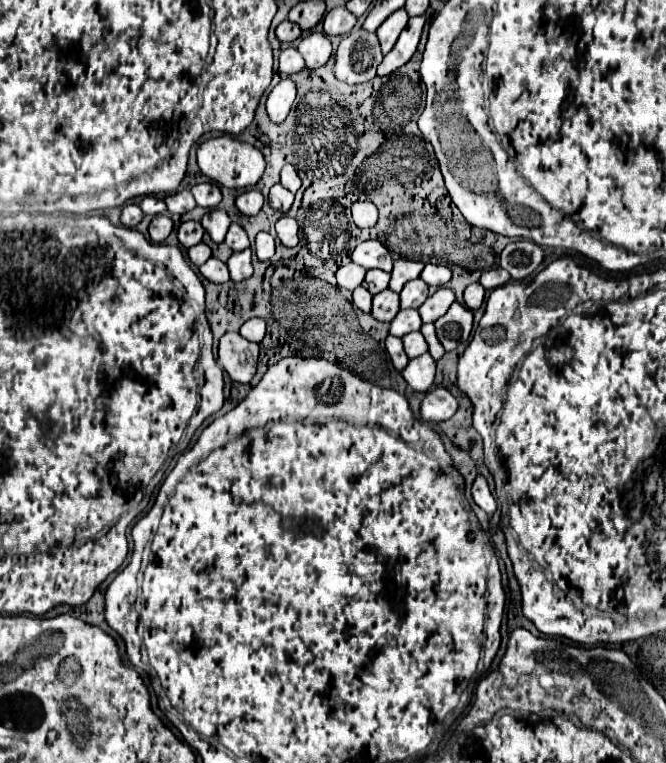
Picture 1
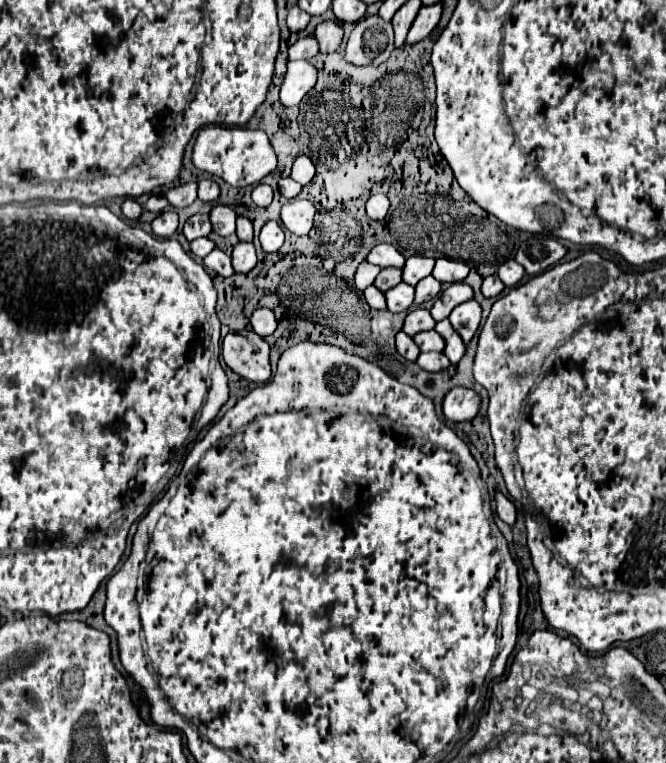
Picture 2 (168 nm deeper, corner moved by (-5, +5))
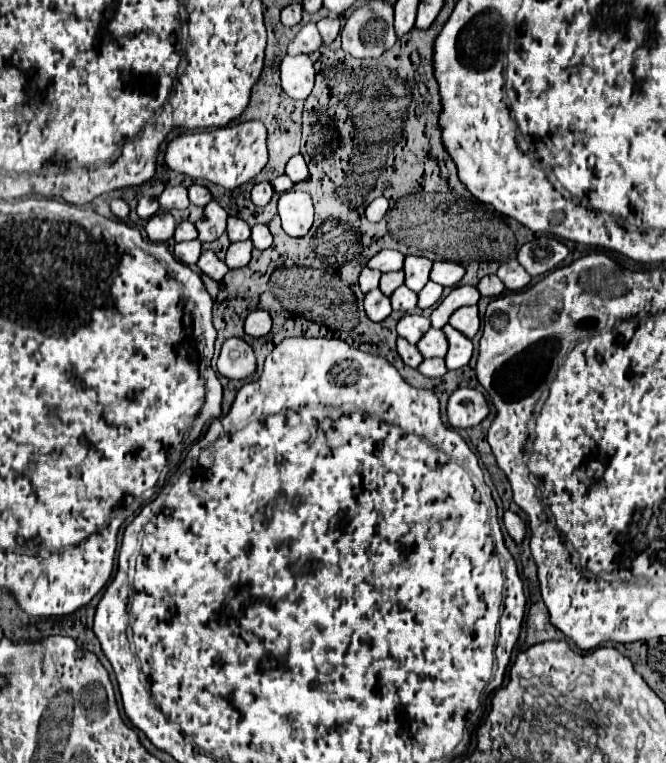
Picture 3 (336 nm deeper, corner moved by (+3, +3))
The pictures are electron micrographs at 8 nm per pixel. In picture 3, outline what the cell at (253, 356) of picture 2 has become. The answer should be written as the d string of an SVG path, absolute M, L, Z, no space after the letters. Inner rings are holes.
M228 338L222 344L218 372L230 380L248 380L254 376L256 356L244 338Z

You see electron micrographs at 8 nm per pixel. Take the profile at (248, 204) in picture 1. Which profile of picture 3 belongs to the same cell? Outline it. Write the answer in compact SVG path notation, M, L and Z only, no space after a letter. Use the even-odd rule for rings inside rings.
M260 182L260 184L254 184L250 198L256 206L266 206L270 202L272 194L274 194L274 188L270 186L270 182Z

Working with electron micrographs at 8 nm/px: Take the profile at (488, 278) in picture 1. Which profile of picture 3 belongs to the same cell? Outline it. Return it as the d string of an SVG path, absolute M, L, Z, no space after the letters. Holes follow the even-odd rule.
M508 260L508 262L502 262L500 268L498 268L498 278L504 282L504 286L508 290L522 290L530 284L530 274L516 262L516 260Z

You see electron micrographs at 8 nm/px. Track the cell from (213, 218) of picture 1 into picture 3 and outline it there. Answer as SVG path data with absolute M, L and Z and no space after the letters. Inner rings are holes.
M212 200L210 204L206 204L202 218L196 222L198 240L212 242L212 240L220 238L226 232L226 220L228 220L228 214L224 208L220 208L218 202Z

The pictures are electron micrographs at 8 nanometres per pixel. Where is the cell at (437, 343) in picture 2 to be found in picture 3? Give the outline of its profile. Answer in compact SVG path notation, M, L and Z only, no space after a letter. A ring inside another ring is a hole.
M430 328L430 330L420 338L420 342L418 342L416 346L418 346L418 350L422 352L424 358L434 358L434 356L444 358L444 354L446 354L446 350L448 350L444 332L440 332L440 330L436 330L436 328Z

